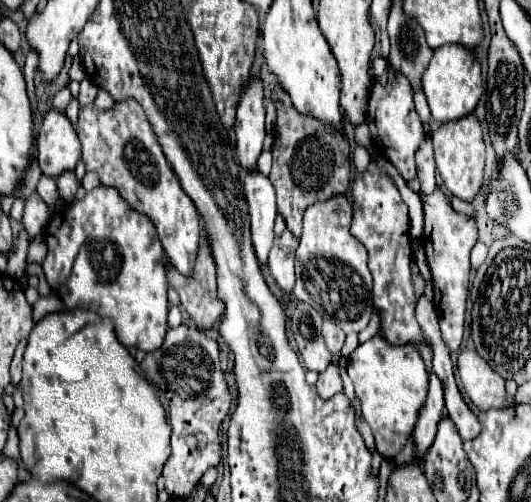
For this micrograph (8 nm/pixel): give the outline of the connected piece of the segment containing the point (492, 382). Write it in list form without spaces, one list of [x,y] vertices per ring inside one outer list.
[[[462,350],[458,356],[458,372],[464,384],[466,394],[478,406],[478,410],[504,408],[506,390],[504,378],[490,368],[486,360],[482,360],[472,350]]]

